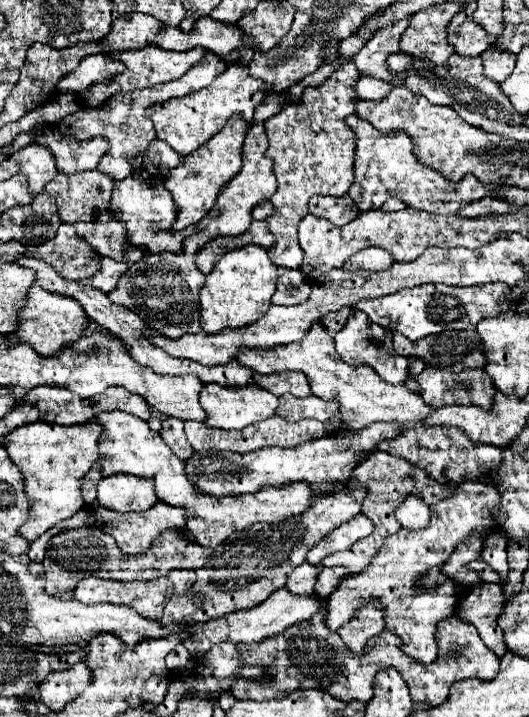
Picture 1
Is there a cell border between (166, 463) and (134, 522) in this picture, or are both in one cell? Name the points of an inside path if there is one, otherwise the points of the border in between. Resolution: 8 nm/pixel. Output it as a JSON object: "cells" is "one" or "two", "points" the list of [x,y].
{"cells":"two","points":[[159,500],[163,503],[167,503],[168,505],[174,507],[183,507],[186,510],[187,523],[185,530]]}

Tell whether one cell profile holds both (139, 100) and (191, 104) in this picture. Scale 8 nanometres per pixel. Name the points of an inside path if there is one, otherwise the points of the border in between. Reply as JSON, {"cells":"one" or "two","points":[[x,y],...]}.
{"cells":"two","points":[[157,138],[155,125],[147,116],[149,106],[176,97],[185,97],[187,94],[204,89],[204,87],[211,85],[211,82],[219,76]]}

